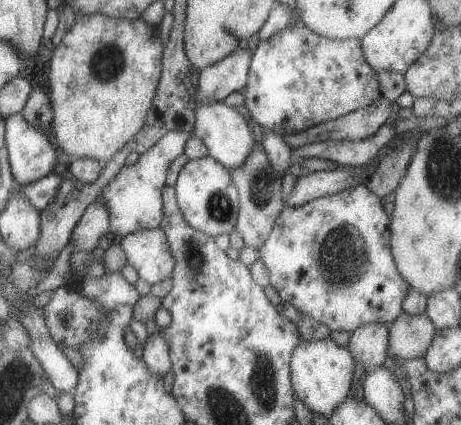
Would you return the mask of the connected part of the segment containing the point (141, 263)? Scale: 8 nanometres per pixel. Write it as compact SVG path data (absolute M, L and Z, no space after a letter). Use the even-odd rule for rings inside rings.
M163 228L139 230L118 241L138 277L153 285L172 277L176 264Z

